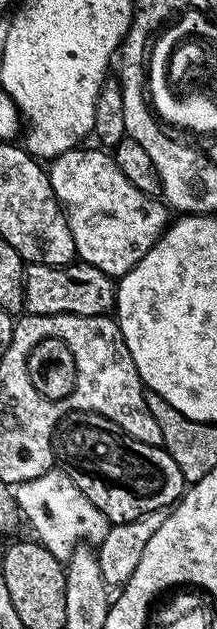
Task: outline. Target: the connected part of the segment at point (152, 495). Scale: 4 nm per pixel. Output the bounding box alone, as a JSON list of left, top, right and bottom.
[55,411,185,524]

